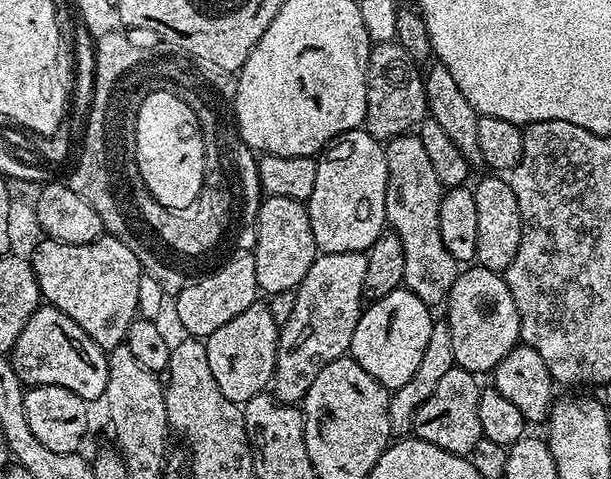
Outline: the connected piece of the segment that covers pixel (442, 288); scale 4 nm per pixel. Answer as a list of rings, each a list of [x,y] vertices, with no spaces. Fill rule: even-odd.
[[[410,133],[388,140],[384,144],[387,161],[387,193],[385,194],[386,224],[403,241],[403,277],[404,290],[415,293],[419,301],[429,308],[436,308],[436,303],[444,304],[449,297],[451,285],[455,285],[459,274],[459,264],[451,253],[447,253],[447,245],[443,245],[443,237],[439,233],[439,205],[443,188],[439,177],[435,177],[435,169],[427,158],[427,148],[423,145],[420,134]]]

